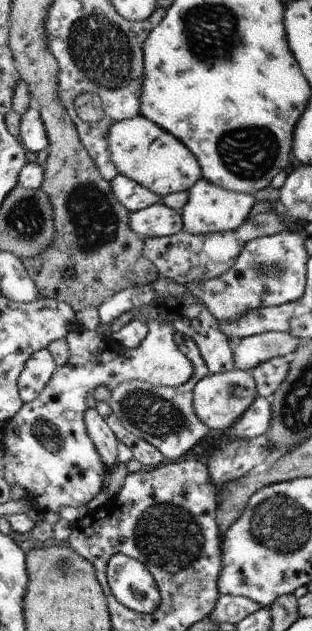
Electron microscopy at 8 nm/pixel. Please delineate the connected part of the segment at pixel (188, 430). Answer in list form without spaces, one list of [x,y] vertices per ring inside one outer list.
[[[175,332],[174,343],[193,363],[194,375],[189,381],[180,387],[154,387],[138,380],[124,382],[112,390],[112,397],[108,402],[124,429],[133,436],[147,441],[171,461],[191,451],[204,437],[207,437],[210,430],[194,411],[193,393],[201,380],[210,375],[210,369],[202,359],[198,345],[190,336]]]

